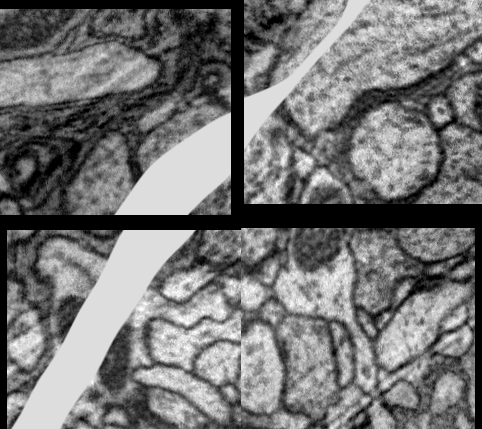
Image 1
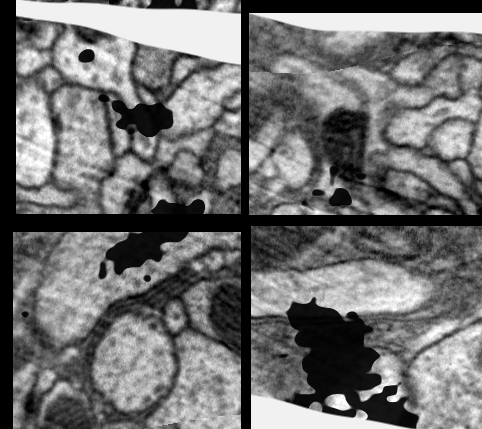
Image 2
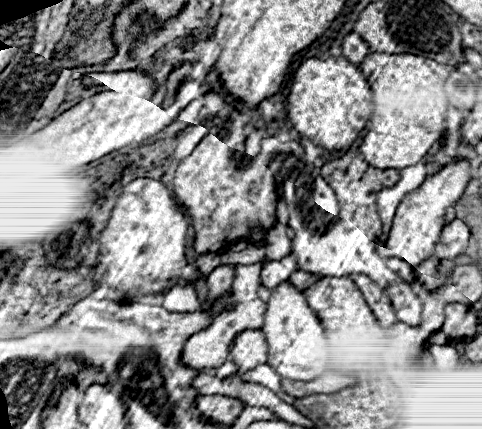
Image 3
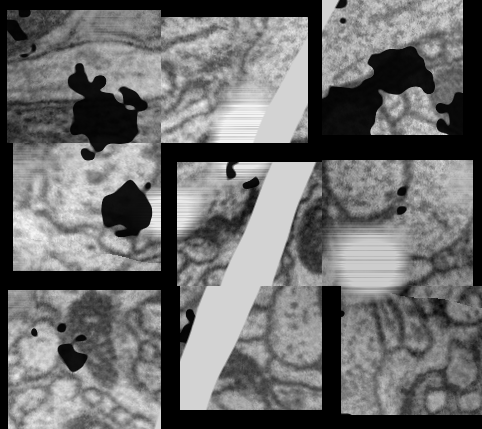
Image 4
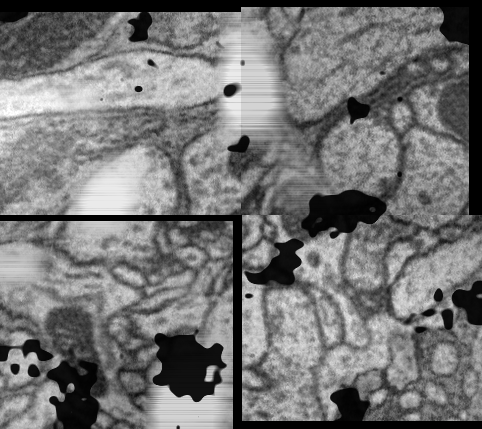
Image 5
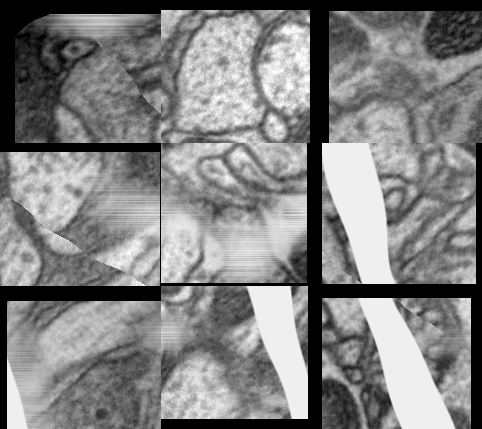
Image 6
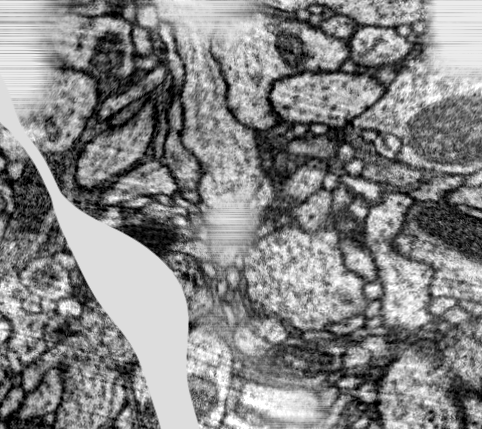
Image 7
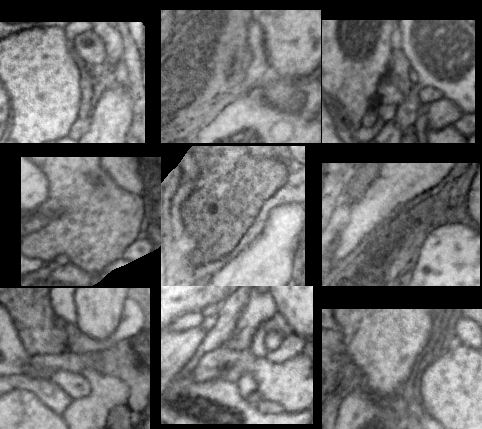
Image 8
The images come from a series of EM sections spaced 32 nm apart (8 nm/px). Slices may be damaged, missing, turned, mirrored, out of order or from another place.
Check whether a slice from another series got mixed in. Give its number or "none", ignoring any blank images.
7

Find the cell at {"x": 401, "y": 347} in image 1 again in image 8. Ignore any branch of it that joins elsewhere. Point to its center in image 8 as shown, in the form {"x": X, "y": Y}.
{"x": 100, "y": 297}

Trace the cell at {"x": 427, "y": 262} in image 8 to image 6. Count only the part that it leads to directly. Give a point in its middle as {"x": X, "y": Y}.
{"x": 54, "y": 163}

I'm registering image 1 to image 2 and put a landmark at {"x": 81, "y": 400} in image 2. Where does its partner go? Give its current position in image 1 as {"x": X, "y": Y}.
{"x": 341, "y": 186}

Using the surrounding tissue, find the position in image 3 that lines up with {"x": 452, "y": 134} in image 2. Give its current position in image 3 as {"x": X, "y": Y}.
{"x": 245, "y": 344}

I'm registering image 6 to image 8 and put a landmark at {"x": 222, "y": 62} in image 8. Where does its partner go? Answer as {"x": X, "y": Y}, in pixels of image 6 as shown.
{"x": 461, "y": 122}

